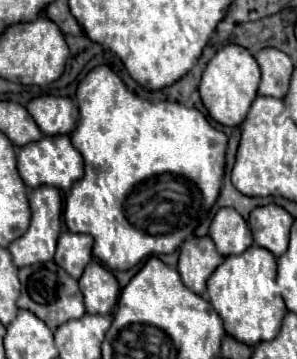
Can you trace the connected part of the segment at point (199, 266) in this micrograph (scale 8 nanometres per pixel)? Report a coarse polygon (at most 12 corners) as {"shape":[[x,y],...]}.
{"shape":[[210,237],[182,243],[178,273],[202,295],[224,261]]}

